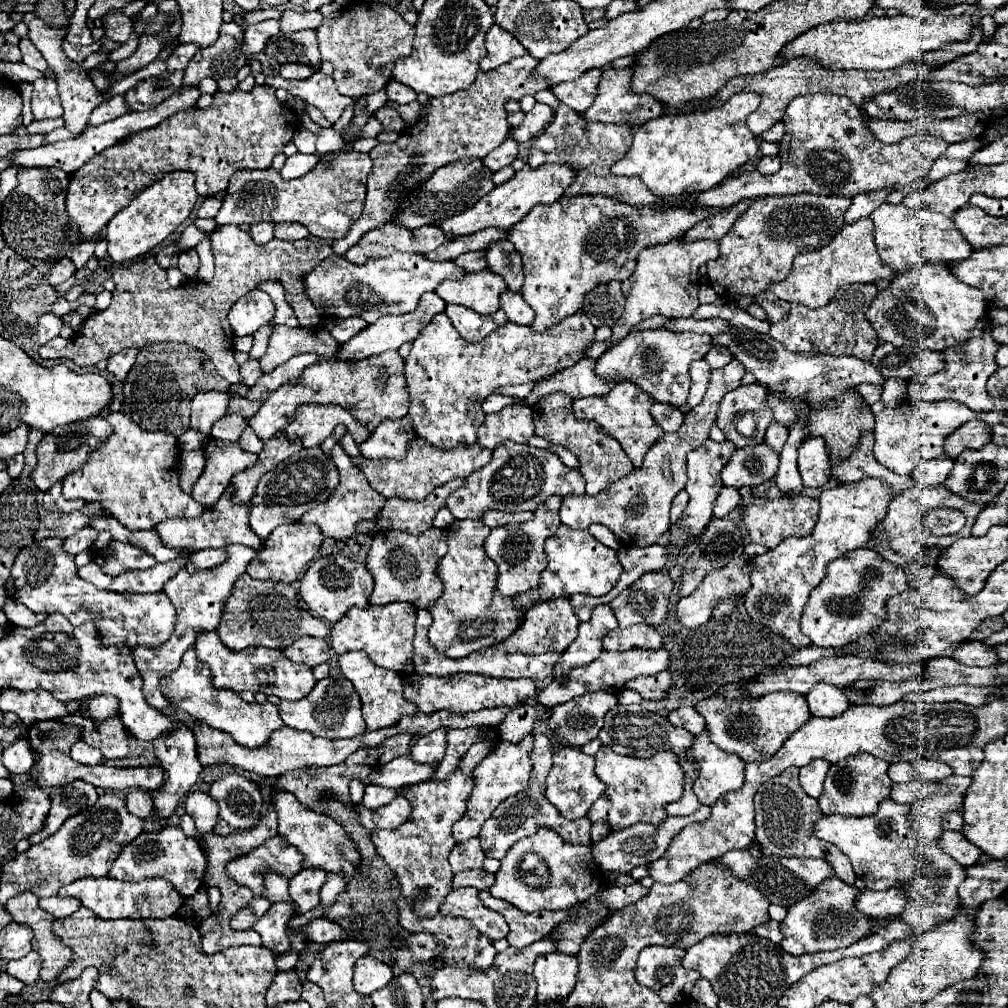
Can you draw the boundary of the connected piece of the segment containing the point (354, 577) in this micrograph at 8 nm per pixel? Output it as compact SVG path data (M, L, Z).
M327 554L327 556L317 558L307 568L307 572L301 580L299 594L315 616L333 624L335 620L339 620L347 612L347 608L367 606L369 604L367 596L371 594L371 588L373 588L373 580L371 580L371 574L367 572L365 564L349 560L339 554Z

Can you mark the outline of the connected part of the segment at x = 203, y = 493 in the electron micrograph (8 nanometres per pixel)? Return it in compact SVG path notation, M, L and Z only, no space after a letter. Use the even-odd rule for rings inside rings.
M211 438L205 444L203 454L207 460L205 470L191 490L191 496L203 506L215 504L215 500L225 492L231 476L249 468L257 460L257 454L245 452L237 444L217 438Z

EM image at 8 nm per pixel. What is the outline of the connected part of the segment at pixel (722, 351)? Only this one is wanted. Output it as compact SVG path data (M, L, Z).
M713 346L709 350L709 354L705 356L705 360L711 368L723 368L725 364L729 364L733 360L733 354L729 352L727 346Z

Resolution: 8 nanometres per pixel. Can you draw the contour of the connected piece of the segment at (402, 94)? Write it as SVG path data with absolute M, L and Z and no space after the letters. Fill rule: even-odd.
M391 80L387 84L387 100L399 102L399 104L409 104L409 102L417 100L417 94L409 86L405 86L405 84L397 82L397 80Z

